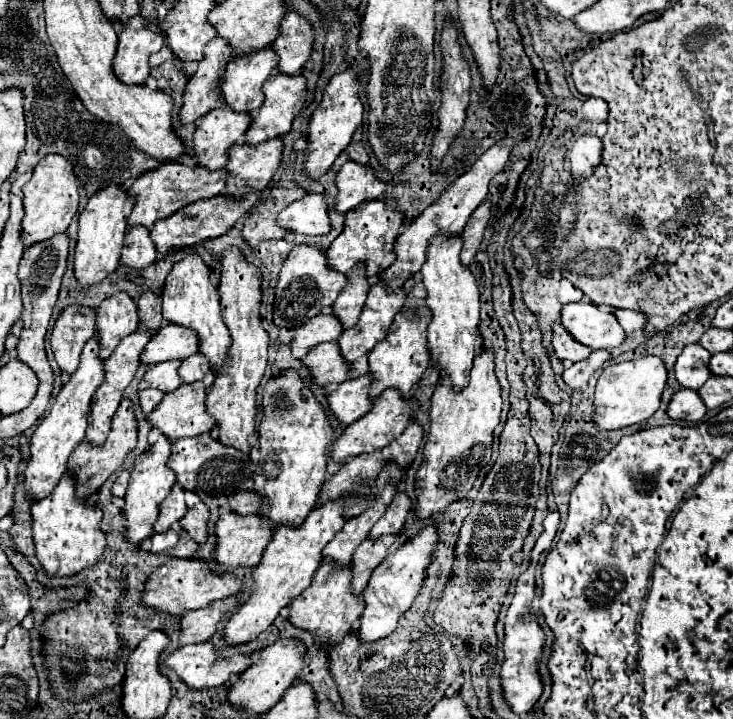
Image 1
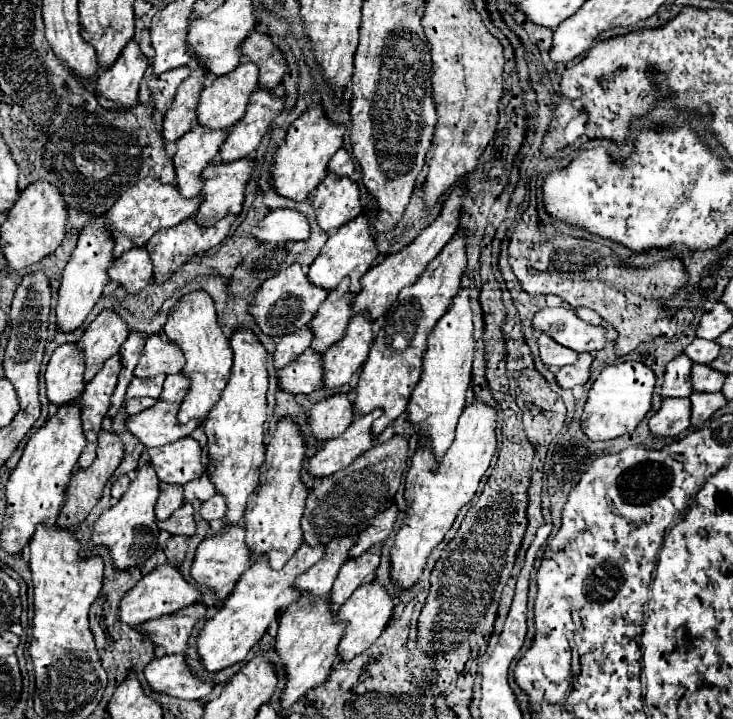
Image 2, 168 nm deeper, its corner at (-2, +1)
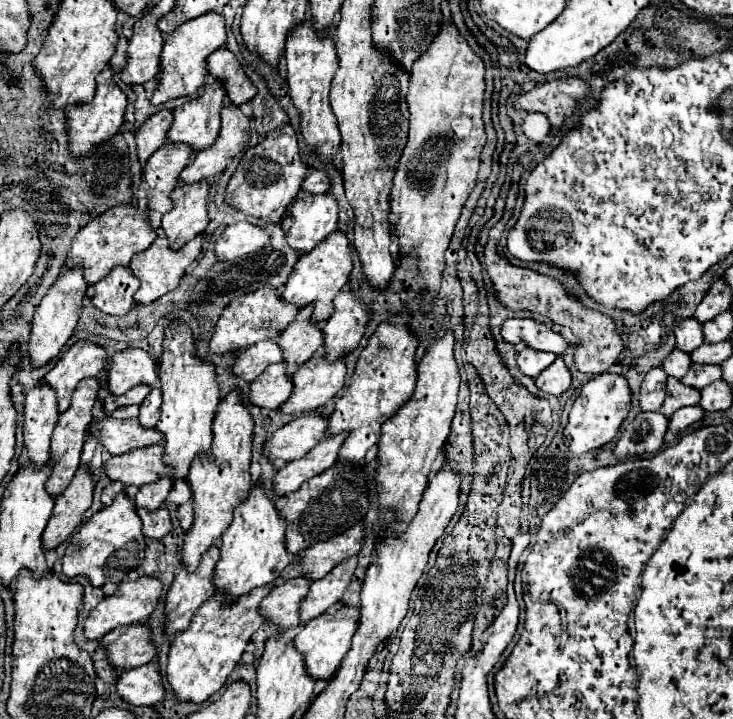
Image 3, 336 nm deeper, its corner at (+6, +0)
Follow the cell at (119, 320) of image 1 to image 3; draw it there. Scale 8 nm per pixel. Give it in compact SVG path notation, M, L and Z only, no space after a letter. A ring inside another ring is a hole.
M79 341L63 353L57 365L43 379L47 385L51 385L51 389L57 395L59 415L69 407L71 393L75 391L77 383L87 377L95 377L101 369L105 369L105 365L107 353L101 347L87 341Z

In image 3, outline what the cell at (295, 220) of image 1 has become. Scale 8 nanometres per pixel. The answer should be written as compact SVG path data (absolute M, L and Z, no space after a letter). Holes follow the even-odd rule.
M239 221L233 225L227 225L223 233L219 233L215 241L215 257L219 261L231 261L243 255L249 255L253 251L259 251L269 241L267 231L247 223Z

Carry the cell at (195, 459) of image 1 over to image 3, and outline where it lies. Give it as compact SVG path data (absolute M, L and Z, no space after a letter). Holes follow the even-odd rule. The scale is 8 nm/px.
M149 445L139 451L129 451L105 461L105 475L111 481L127 485L153 483L159 477L169 477L171 467L163 465L163 445Z

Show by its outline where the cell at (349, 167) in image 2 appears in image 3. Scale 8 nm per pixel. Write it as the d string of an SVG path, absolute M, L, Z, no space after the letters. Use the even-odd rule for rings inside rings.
M309 169L305 179L303 179L303 191L307 193L313 193L313 195L319 195L319 193L327 193L329 191L329 173L325 171L315 171L315 169Z

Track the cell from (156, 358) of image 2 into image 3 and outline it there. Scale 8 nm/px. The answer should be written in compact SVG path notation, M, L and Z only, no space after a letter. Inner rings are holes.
M137 347L123 349L109 359L107 389L113 395L123 395L135 385L153 385L157 381L157 365L149 353Z

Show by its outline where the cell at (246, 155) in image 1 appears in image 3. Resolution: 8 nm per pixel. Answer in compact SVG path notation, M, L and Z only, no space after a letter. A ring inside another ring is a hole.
M199 181L193 185L179 185L171 193L173 209L163 215L161 227L169 247L179 249L193 237L205 231L207 219L207 195L211 185L207 181Z

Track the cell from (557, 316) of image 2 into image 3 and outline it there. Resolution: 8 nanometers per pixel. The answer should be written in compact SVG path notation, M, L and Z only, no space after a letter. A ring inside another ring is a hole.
M507 319L501 327L501 337L511 345L523 343L531 349L557 355L567 349L567 341L559 333L553 333L547 325L541 325L535 319Z

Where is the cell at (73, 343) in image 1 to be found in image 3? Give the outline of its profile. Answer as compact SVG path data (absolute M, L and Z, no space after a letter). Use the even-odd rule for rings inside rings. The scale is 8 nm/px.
M39 383L27 393L23 409L23 447L29 451L27 463L43 467L49 461L49 443L57 419L57 397L51 387Z

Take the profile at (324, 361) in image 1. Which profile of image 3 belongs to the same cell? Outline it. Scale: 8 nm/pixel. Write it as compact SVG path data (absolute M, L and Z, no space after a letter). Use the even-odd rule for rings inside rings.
M275 363L259 375L249 387L249 401L261 409L277 409L293 391L293 383L287 377L285 363Z

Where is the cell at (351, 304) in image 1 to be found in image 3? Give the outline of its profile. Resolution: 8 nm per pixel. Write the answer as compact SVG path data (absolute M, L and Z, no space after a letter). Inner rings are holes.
M313 307L299 309L293 323L289 323L279 337L279 347L283 351L283 361L287 365L303 365L307 359L313 357L317 349L323 347L323 333L317 325L311 325L311 311Z

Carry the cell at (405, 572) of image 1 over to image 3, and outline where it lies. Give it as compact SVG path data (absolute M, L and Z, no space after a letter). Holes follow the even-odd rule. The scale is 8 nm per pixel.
M339 607L335 613L323 613L317 619L305 623L303 631L295 635L293 645L303 655L305 667L307 667L309 675L313 675L315 681L333 677L341 659L347 655L347 651L351 647L351 639L353 639L355 629L357 629L357 621L359 621L359 609Z

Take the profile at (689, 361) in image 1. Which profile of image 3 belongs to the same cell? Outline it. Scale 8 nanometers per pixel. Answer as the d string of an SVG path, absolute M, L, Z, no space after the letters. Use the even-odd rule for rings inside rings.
M655 367L645 375L639 395L639 405L643 411L659 411L665 399L665 379L667 373L661 367Z

